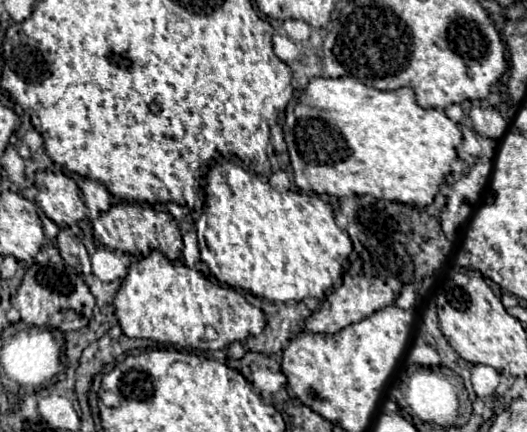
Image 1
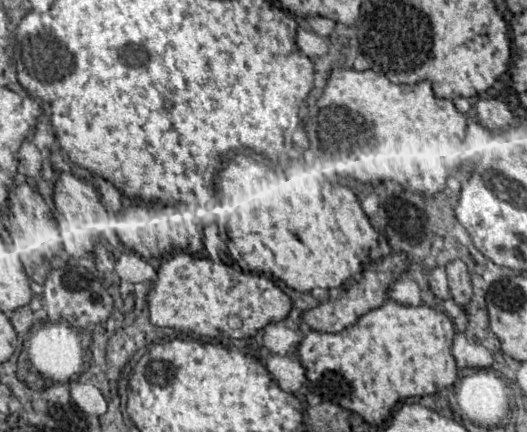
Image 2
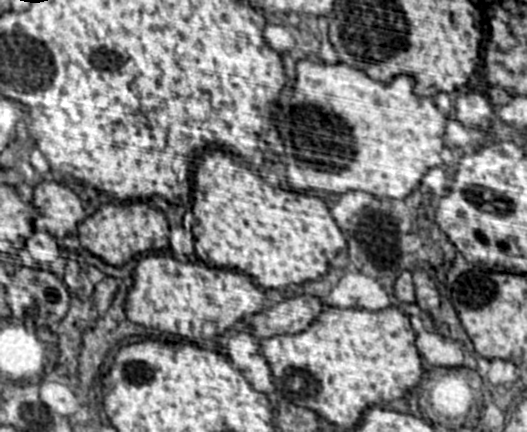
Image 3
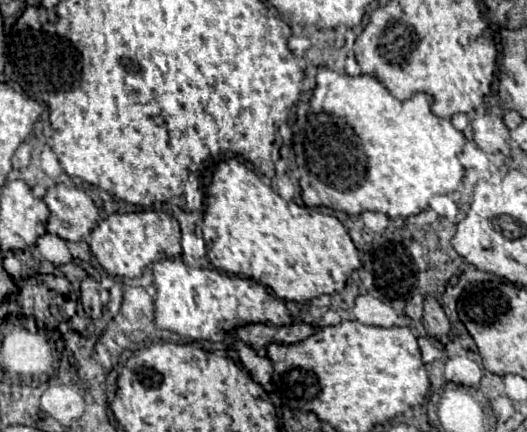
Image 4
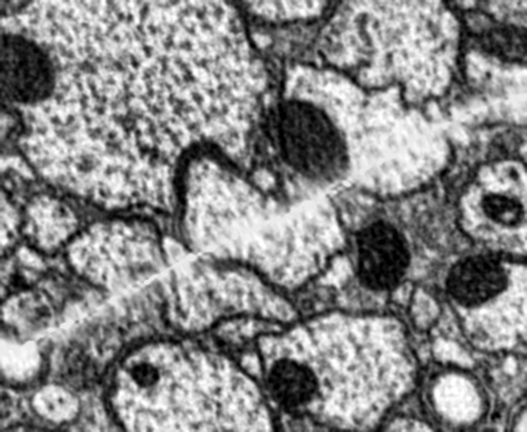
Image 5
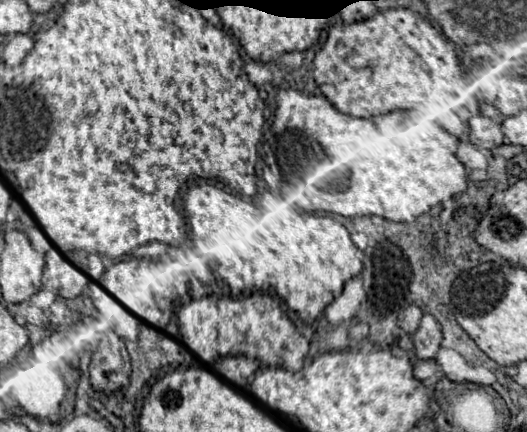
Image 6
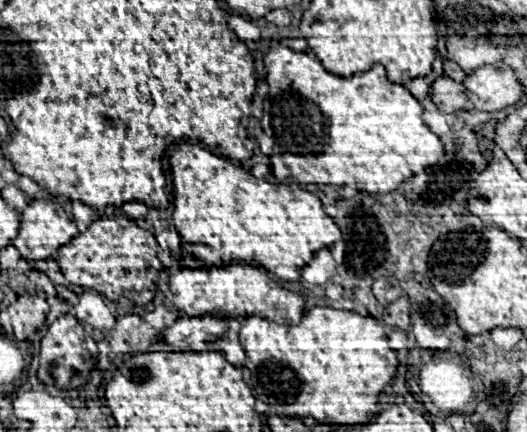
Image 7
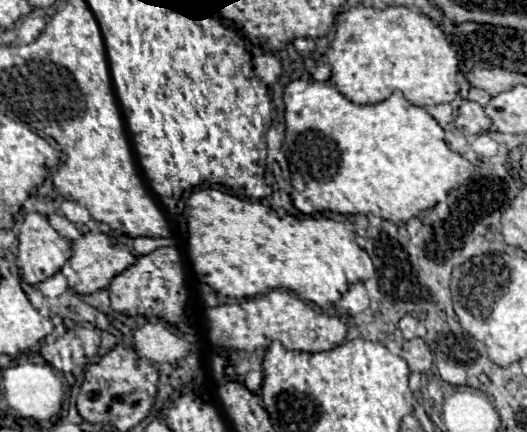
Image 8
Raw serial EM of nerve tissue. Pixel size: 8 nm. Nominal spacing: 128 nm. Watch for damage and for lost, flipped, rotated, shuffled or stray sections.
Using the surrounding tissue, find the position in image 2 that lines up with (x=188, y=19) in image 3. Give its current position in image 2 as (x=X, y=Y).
(x=218, y=21)

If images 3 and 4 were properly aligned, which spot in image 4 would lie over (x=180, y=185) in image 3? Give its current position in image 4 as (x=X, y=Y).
(x=196, y=190)

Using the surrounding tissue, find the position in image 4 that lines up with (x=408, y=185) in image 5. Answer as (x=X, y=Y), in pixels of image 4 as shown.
(x=417, y=206)

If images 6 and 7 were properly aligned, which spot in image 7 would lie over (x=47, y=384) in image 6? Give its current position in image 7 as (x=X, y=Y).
(x=4, y=354)

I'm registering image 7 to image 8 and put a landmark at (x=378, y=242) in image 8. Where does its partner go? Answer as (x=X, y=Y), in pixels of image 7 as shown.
(x=348, y=214)

